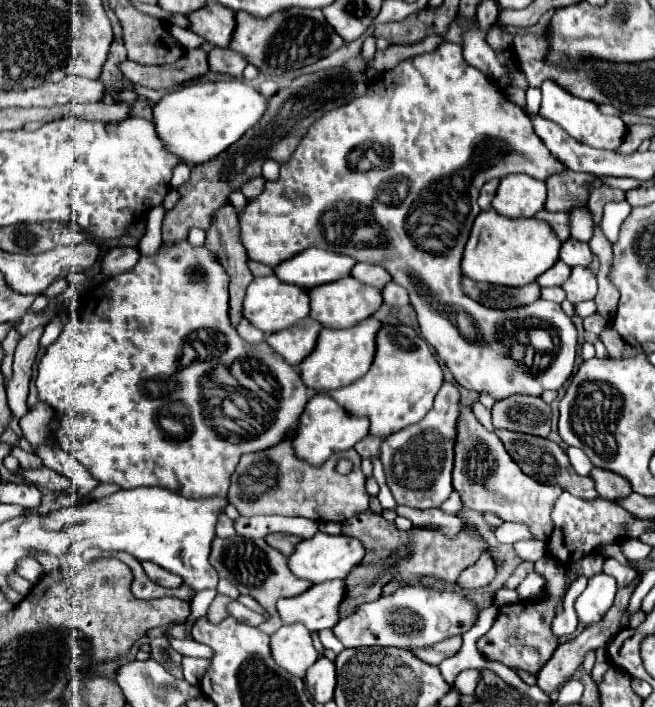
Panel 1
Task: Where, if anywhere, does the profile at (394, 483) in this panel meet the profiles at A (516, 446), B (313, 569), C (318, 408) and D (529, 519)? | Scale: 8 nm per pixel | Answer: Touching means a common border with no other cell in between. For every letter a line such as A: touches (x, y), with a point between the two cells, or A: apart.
A: apart
B: apart
C: apart
D: touches (454, 447)

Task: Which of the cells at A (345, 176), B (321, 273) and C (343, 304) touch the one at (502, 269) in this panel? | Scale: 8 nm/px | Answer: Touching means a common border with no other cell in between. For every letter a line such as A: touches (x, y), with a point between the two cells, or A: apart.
A: touches (466, 242)
B: apart
C: apart

